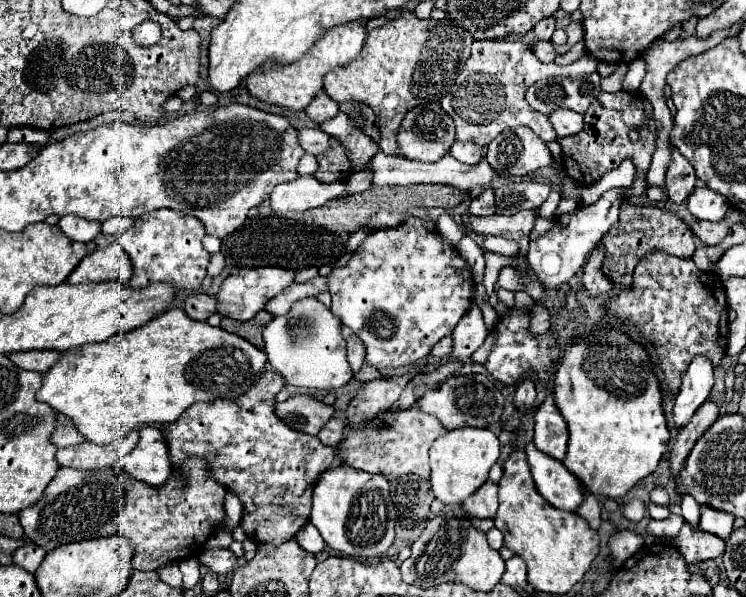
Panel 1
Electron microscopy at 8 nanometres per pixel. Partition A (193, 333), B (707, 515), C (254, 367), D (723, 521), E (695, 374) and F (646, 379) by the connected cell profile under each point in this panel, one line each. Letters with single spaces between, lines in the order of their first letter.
A C
B D
E
F

